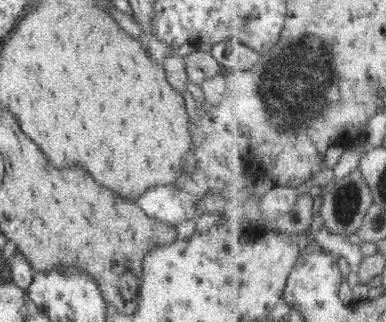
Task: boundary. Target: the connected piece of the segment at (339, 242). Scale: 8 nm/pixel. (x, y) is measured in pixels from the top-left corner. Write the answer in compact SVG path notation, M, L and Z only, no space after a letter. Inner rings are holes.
M322 212L316 215L308 233L308 240L315 241L318 245L326 248L328 252L336 252L340 256L344 256L352 264L352 270L356 273L362 269L362 263L366 259L364 252L360 251L359 246L355 242L351 242L349 238L341 234L336 234L326 225L326 219Z

